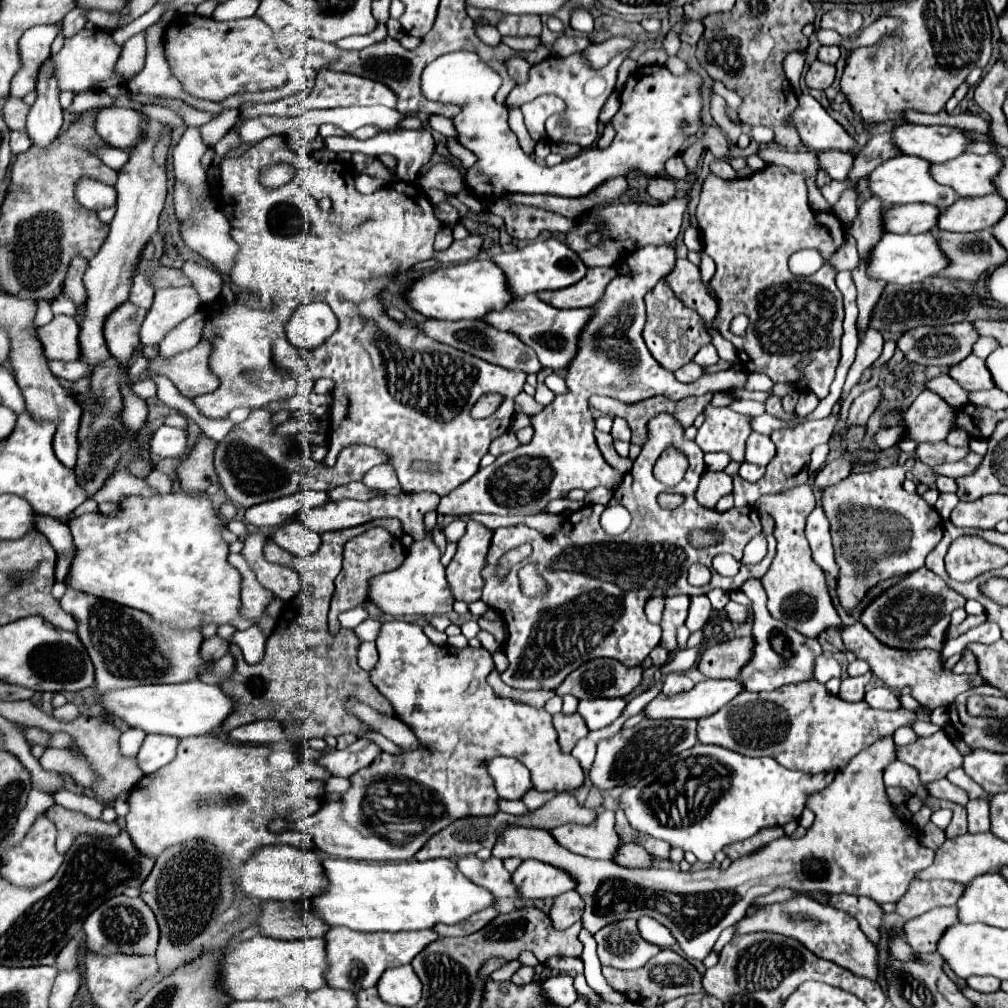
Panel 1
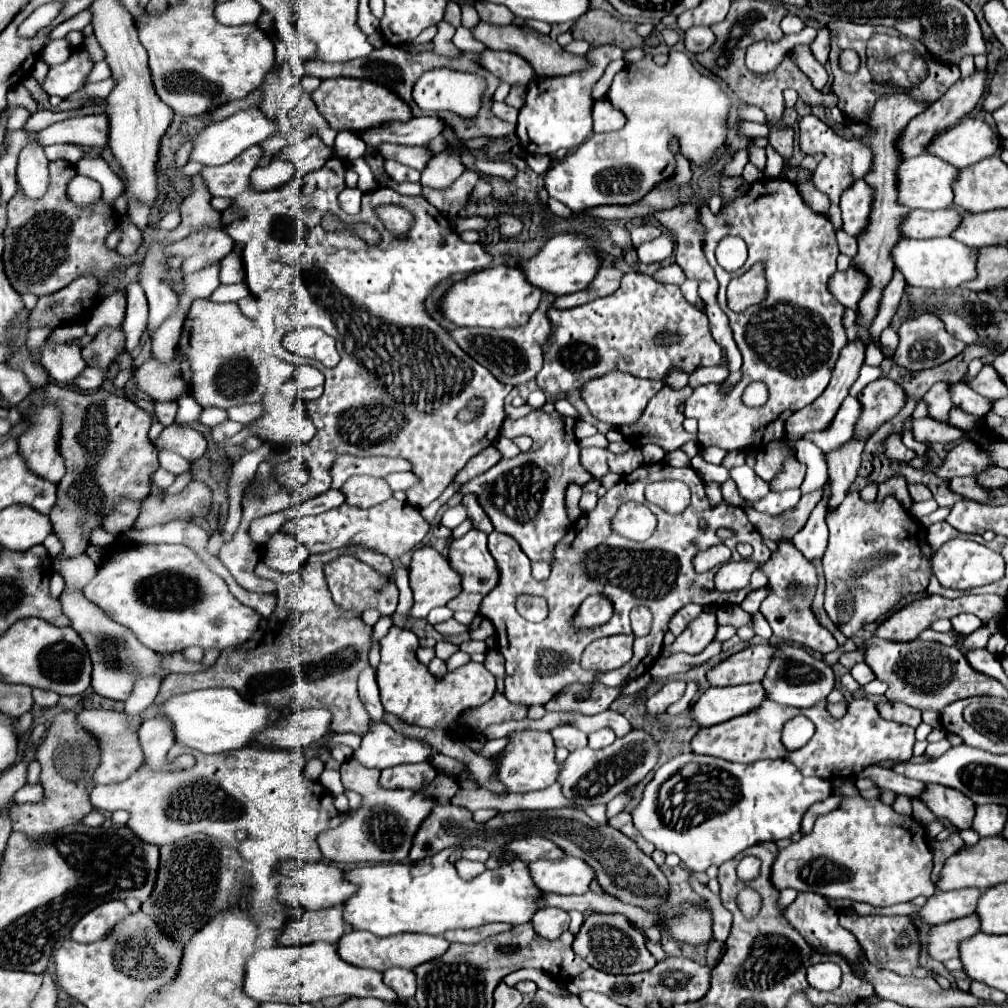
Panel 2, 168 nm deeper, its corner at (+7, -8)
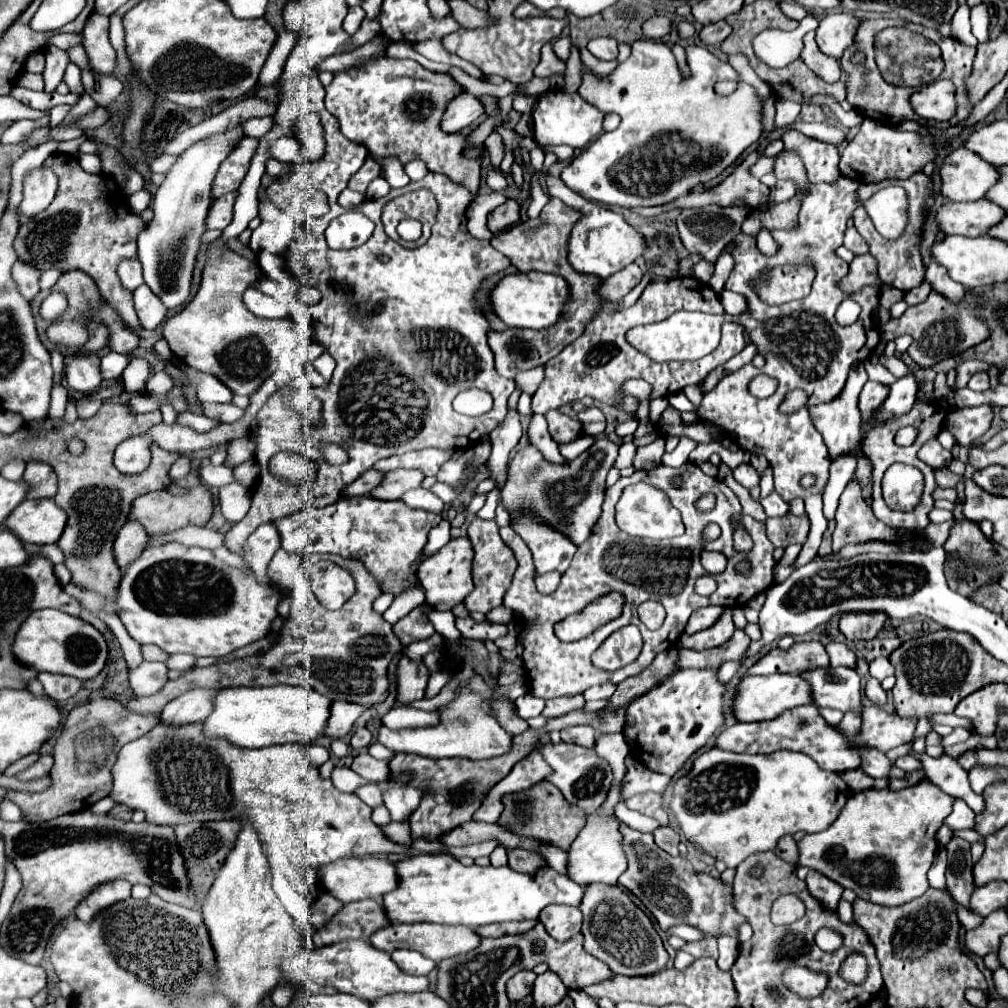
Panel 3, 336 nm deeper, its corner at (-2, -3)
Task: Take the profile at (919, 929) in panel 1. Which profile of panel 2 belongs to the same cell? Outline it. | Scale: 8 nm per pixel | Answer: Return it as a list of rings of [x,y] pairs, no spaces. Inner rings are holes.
[[[976,915],[952,919],[948,923],[934,925],[928,931],[928,955],[938,961],[946,961],[958,955],[960,939],[974,935],[976,931]]]

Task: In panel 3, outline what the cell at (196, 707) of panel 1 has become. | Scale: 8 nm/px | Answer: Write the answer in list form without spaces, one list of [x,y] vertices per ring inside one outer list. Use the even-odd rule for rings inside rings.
[[[305,686],[271,688],[223,688],[215,696],[215,708],[205,724],[205,734],[225,738],[235,746],[263,748],[273,744],[311,744],[325,732],[331,712],[331,700]]]

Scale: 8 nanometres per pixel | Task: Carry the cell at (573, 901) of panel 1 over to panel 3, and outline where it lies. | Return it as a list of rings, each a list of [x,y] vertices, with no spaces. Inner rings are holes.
[[[547,906],[539,920],[555,940],[569,940],[581,930],[581,910],[575,906]]]

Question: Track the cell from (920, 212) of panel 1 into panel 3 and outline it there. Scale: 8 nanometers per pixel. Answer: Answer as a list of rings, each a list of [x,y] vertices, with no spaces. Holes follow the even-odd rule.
[[[985,198],[975,202],[947,202],[937,210],[935,218],[945,234],[977,238],[999,224],[1005,218],[1005,210]]]

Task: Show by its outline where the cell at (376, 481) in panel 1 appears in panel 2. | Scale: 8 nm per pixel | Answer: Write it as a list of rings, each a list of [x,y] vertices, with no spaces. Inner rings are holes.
[[[390,473],[384,477],[384,481],[390,485],[392,491],[406,491],[410,485],[416,483],[416,477],[412,473]]]

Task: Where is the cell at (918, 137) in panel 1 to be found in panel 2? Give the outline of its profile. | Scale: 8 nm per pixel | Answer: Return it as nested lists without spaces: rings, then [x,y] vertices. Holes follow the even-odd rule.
[[[964,119],[962,123],[942,131],[928,145],[926,151],[954,167],[966,167],[1000,151],[1000,137],[988,123],[978,119]]]

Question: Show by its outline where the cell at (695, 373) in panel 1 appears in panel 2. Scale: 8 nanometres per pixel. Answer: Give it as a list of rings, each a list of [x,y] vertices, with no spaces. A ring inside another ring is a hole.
[[[700,367],[698,371],[694,371],[690,375],[690,387],[700,387],[700,385],[708,385],[708,383],[722,383],[728,377],[726,367]]]

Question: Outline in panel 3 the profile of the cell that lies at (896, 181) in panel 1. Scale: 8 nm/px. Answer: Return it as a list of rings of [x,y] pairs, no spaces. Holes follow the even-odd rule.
[[[961,146],[953,150],[941,166],[941,194],[953,202],[981,200],[999,178],[997,166]]]

